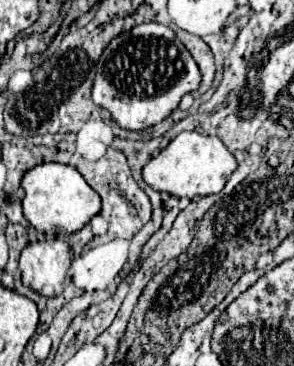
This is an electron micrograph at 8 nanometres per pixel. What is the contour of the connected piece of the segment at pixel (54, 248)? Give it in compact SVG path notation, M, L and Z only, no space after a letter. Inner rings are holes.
M64 240L34 242L22 250L22 284L42 296L58 296L72 264L72 250Z

